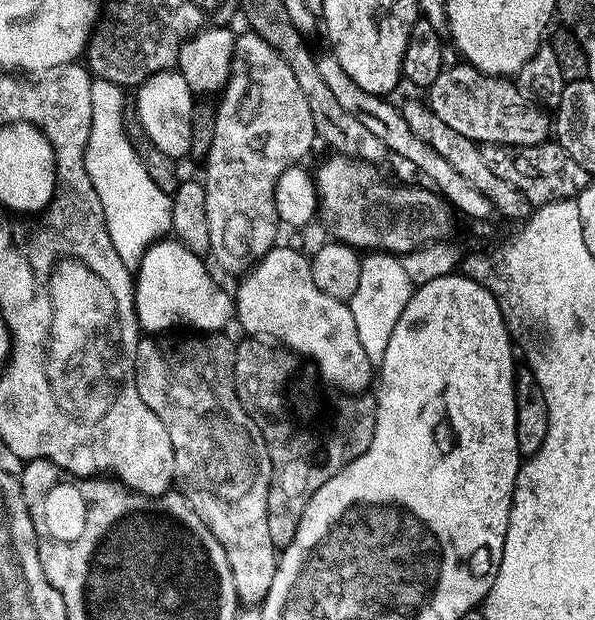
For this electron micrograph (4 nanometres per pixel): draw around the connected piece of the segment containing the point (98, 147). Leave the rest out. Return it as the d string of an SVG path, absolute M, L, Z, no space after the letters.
M94 78L90 91L92 132L88 132L86 149L88 176L92 176L92 188L96 188L96 196L100 196L100 204L104 208L106 231L112 240L112 250L116 256L120 256L120 260L124 260L126 266L137 268L146 249L171 233L171 195L152 184L148 168L144 168L140 156L136 156L128 140L122 119L124 104L128 100L127 95L122 95L125 94L123 87L103 78Z

